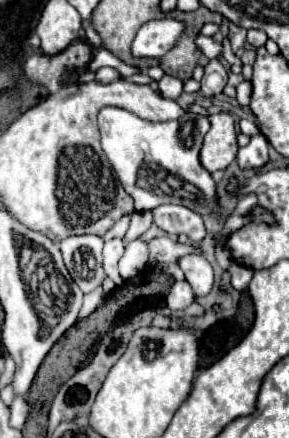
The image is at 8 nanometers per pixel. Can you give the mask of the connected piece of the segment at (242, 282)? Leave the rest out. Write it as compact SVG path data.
M232 263L232 265L228 267L228 271L230 271L230 275L232 275L232 287L234 287L236 291L244 291L244 289L248 287L250 279L252 279L252 269L250 269L250 267L244 267L244 265L240 265L240 263Z

